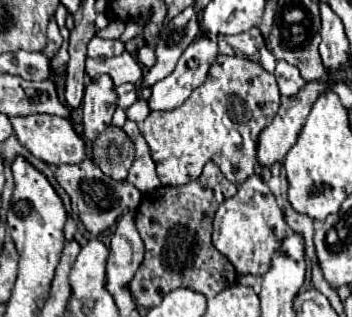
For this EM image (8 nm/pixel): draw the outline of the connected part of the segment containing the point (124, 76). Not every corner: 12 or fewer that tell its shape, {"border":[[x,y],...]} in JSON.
{"border":[[134,55],[88,57],[90,81],[110,75],[118,87],[138,83],[142,67]]}

